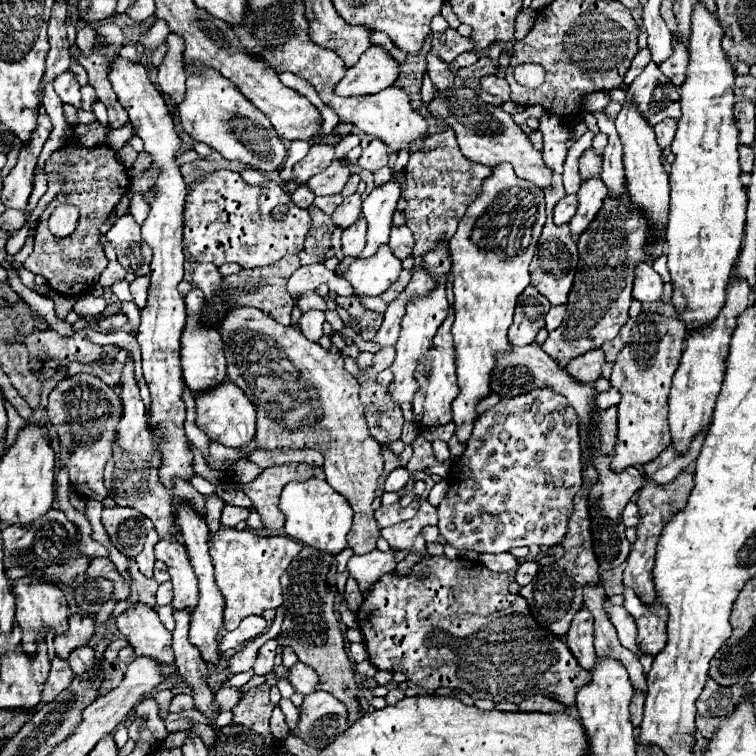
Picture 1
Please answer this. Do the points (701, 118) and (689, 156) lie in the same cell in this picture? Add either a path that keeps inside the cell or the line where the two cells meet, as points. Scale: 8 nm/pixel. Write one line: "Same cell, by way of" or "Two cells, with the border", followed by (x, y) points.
Same cell, by way of (698, 137)

